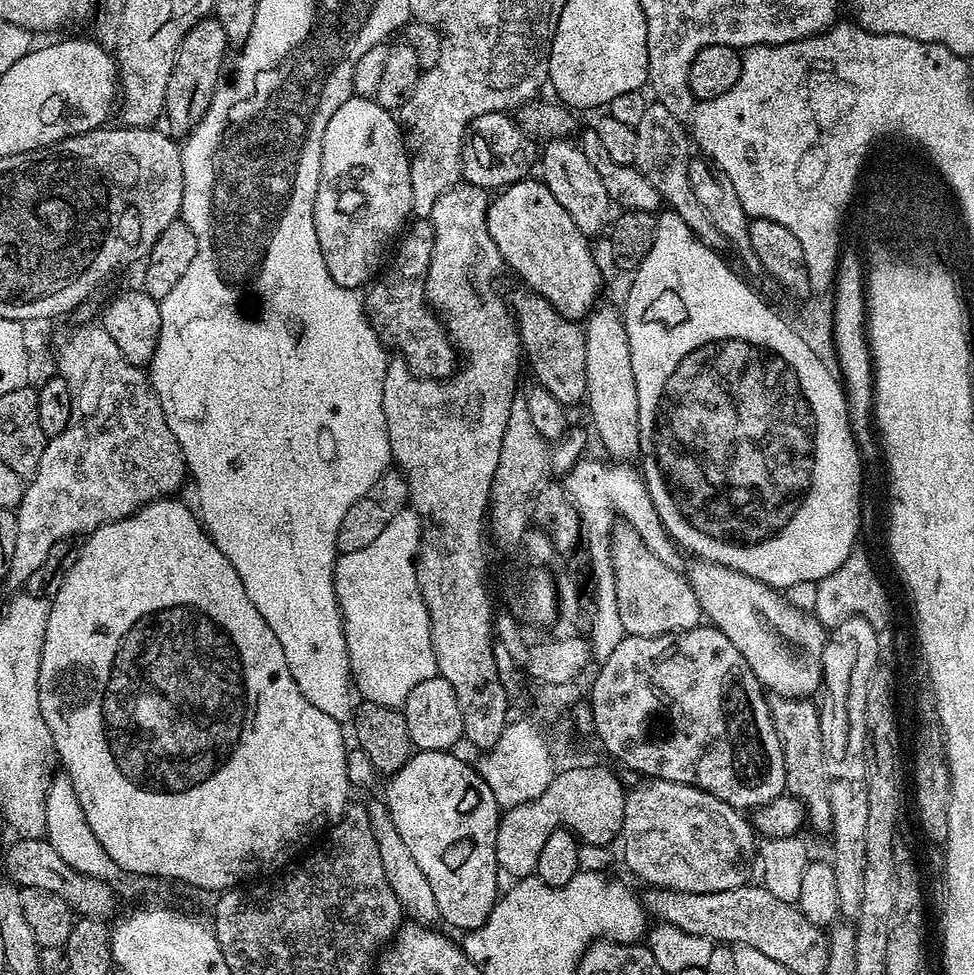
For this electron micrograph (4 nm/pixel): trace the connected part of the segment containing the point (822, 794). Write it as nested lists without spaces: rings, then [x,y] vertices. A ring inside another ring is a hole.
[[[776,698],[771,701],[772,721],[782,748],[787,795],[796,797],[804,805],[810,824],[818,831],[827,833],[832,826],[832,811],[828,801],[826,758],[822,742],[820,709],[808,698]],[[812,703],[812,704],[811,704]]]

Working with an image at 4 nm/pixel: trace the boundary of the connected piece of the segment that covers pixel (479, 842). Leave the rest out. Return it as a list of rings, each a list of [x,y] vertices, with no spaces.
[[[417,751],[397,772],[387,777],[388,785],[384,788],[382,799],[388,806],[388,813],[398,834],[402,834],[402,842],[406,842],[406,850],[414,854],[418,870],[426,874],[426,882],[430,882],[430,890],[434,890],[434,902],[440,911],[440,920],[456,928],[471,930],[486,922],[498,899],[496,831],[500,825],[502,809],[479,771],[452,755],[456,754],[451,751]]]

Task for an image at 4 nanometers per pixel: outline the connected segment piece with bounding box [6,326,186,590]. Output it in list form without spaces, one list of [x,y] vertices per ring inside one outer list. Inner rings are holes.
[[[103,326],[76,328],[73,332],[60,332],[56,336],[55,371],[70,386],[72,423],[62,434],[51,437],[44,445],[38,470],[27,481],[20,505],[14,509],[18,522],[18,535],[14,542],[14,558],[8,563],[6,583],[12,590],[27,585],[30,574],[46,562],[46,554],[58,542],[69,538],[87,537],[95,528],[115,520],[132,516],[151,500],[171,497],[186,484],[184,455],[166,426],[166,414],[154,394],[148,377],[132,364],[114,346],[114,338],[106,334]]]

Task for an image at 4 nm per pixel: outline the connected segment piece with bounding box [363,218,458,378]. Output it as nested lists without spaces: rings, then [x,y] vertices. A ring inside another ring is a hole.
[[[424,218],[415,222],[417,224],[413,223],[395,245],[396,257],[393,260],[391,257],[383,271],[371,281],[368,296],[366,292],[363,297],[364,310],[372,329],[380,335],[381,344],[398,354],[416,375],[446,378],[452,374],[458,358],[441,321],[426,307],[424,299],[424,276],[428,273],[432,253],[432,225]]]

